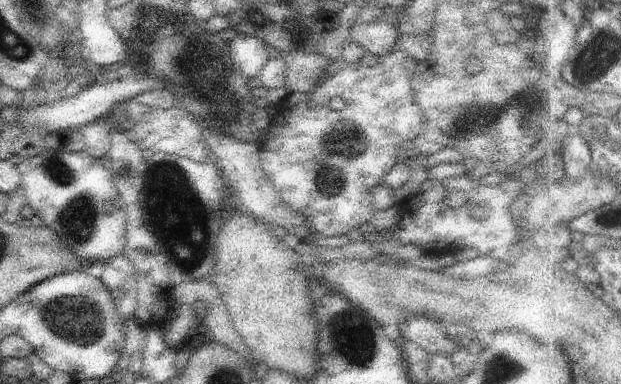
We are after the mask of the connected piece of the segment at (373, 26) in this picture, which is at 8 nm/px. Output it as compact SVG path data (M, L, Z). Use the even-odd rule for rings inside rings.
M384 18L370 22L356 21L351 29L351 39L360 43L366 52L380 58L397 48L396 42L400 37L397 26L388 23Z

